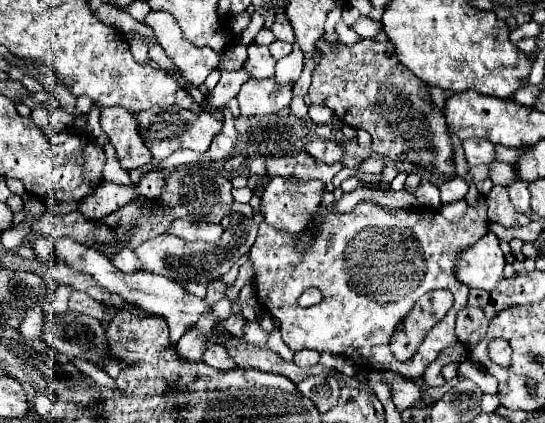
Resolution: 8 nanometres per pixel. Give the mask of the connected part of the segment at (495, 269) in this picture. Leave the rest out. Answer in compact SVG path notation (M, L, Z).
M487 232L471 248L461 254L457 262L457 278L469 288L493 290L505 276L505 254L499 248L499 238Z

